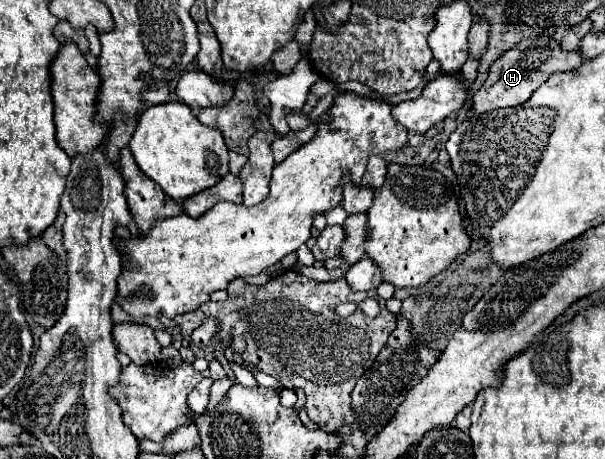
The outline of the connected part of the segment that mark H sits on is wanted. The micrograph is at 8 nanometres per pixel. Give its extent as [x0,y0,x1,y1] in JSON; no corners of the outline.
[471,30,583,114]

